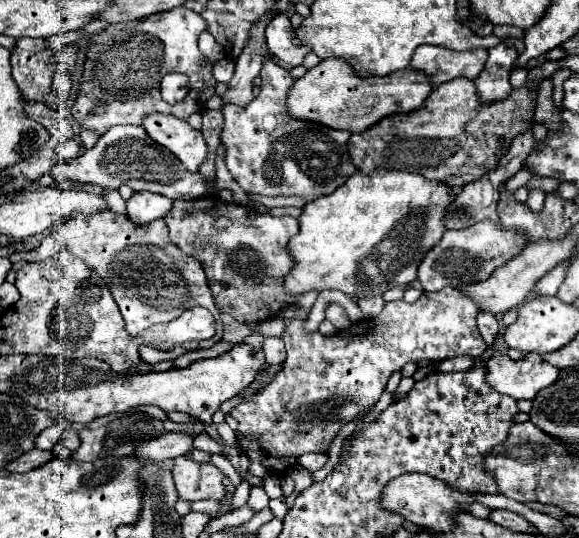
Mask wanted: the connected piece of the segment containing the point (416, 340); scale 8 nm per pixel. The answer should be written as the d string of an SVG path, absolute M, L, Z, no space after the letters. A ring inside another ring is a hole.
M446 287L436 293L422 293L416 303L390 301L384 305L384 311L376 319L364 323L362 327L360 323L354 323L348 329L336 331L330 337L322 335L320 331L306 331L306 319L302 317L292 319L282 333L282 341L286 343L288 351L282 369L276 373L270 385L266 385L246 401L238 403L230 411L230 415L238 421L238 447L250 461L264 465L264 469L272 475L292 471L294 465L298 465L298 457L304 453L328 451L332 441L340 435L342 427L364 411L370 411L386 389L390 375L394 371L400 371L406 363L420 359L444 361L462 355L480 357L486 351L486 343L476 327L476 315L480 311L482 309L470 297L460 293L460 289Z

